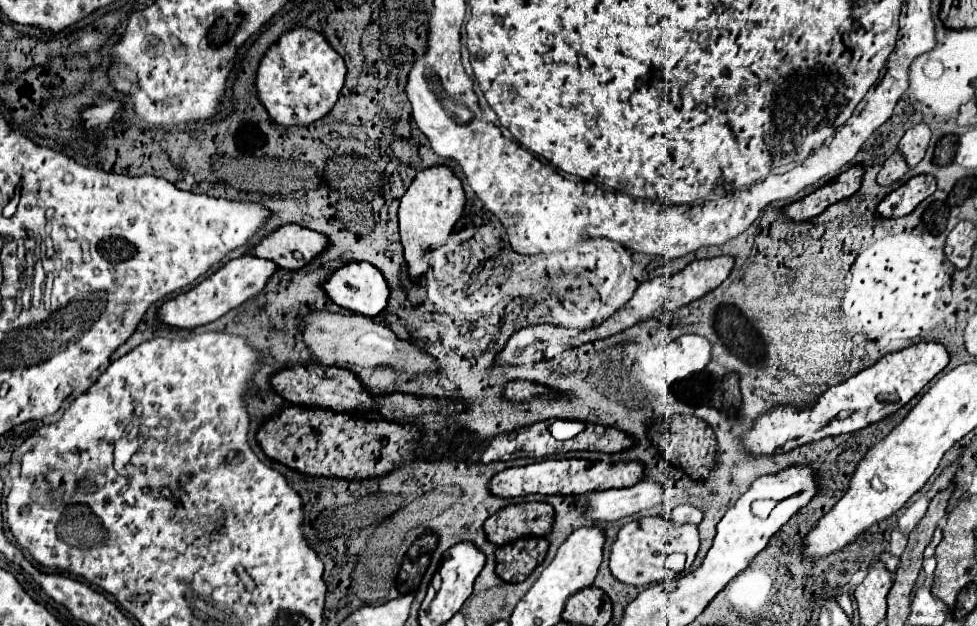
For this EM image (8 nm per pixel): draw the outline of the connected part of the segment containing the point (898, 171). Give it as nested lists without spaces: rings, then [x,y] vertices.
[[[896,150],[896,152],[894,152],[894,154],[884,162],[884,166],[882,166],[880,174],[878,174],[878,184],[888,186],[888,184],[900,180],[908,170],[910,170],[910,166],[906,164],[904,156]]]

